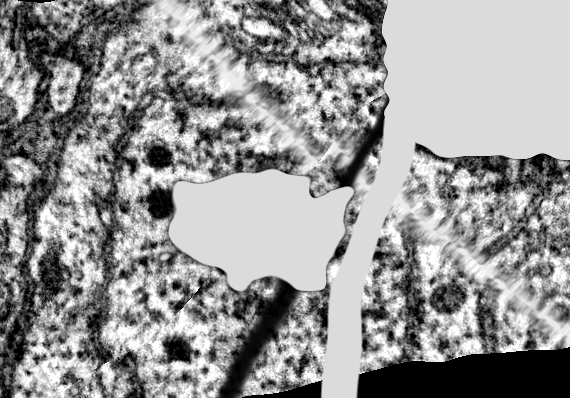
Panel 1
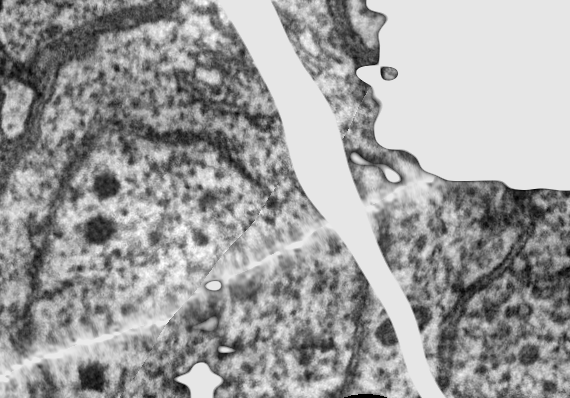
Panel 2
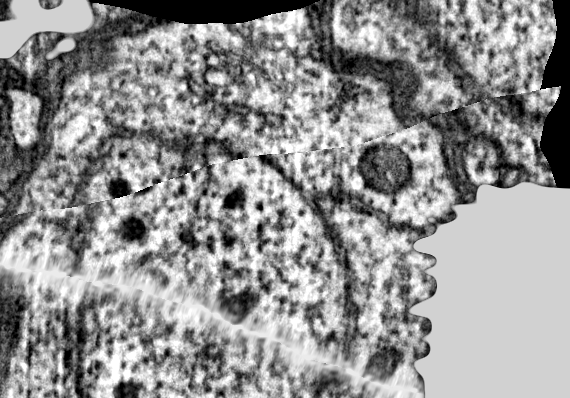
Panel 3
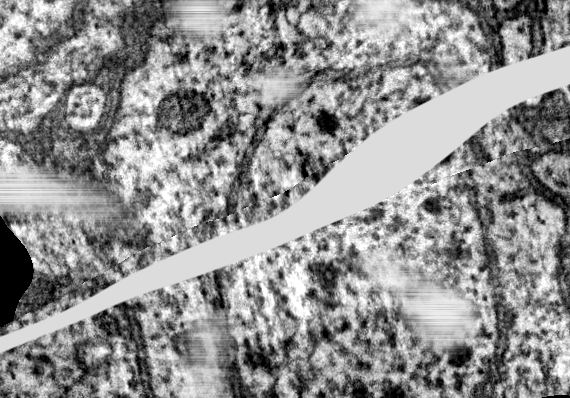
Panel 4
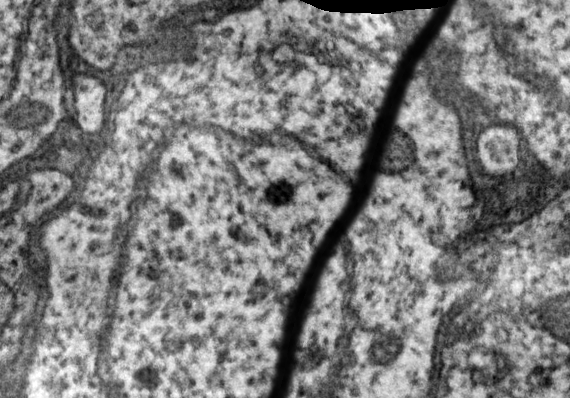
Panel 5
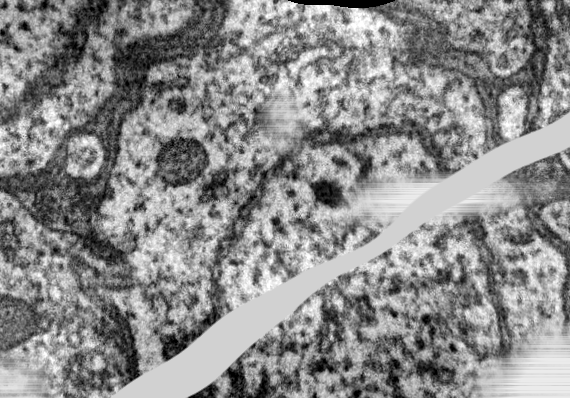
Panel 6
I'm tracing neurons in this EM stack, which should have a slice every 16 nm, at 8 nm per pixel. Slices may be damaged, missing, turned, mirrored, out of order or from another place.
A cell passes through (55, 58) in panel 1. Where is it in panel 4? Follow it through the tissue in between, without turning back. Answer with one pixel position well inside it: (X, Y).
(515, 34)

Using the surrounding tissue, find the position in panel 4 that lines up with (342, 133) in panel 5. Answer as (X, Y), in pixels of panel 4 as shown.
(278, 73)

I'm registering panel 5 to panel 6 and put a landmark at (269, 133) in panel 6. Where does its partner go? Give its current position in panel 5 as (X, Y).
(348, 139)

